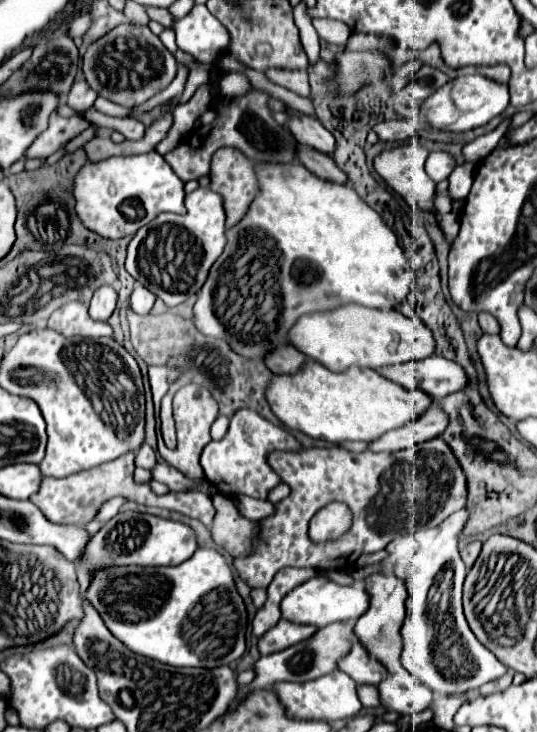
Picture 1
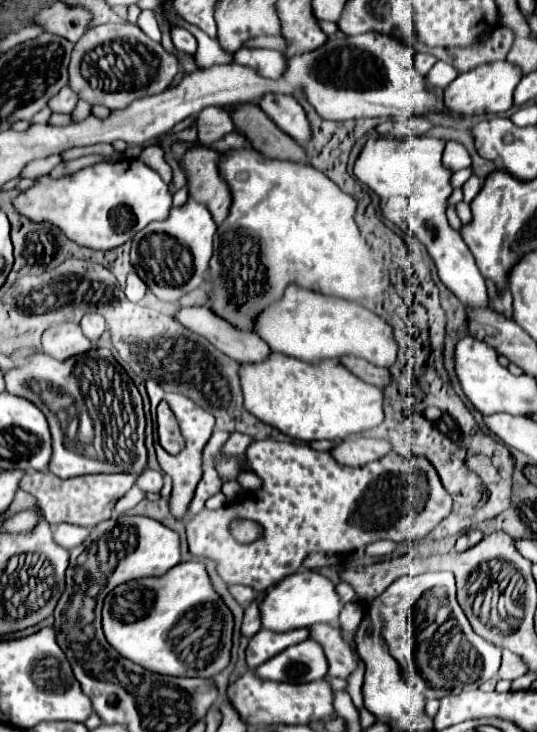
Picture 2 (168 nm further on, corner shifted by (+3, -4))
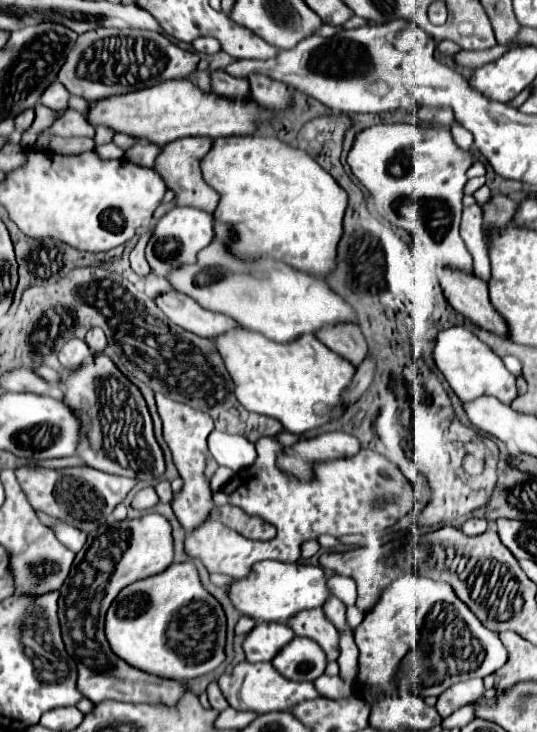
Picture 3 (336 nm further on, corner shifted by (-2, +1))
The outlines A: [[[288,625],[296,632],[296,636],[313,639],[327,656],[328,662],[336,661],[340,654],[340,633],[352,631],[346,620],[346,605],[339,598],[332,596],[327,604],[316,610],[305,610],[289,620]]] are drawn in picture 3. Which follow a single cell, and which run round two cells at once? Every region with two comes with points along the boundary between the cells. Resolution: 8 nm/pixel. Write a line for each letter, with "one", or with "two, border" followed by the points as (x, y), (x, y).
A: two, border (322, 608), (325, 617), (340, 632)

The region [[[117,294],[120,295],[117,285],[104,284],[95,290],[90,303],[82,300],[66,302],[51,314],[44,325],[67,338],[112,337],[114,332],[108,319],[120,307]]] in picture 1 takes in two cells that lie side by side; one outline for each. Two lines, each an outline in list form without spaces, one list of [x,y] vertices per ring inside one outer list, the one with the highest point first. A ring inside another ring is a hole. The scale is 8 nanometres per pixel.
[[[104,284],[97,288],[88,303],[91,319],[108,320],[120,307],[120,303],[117,304],[117,294],[120,295],[117,285]]]
[[[82,300],[66,302],[51,314],[44,325],[67,338],[85,339],[86,337],[99,338],[114,335],[108,320],[91,319],[89,305]]]

